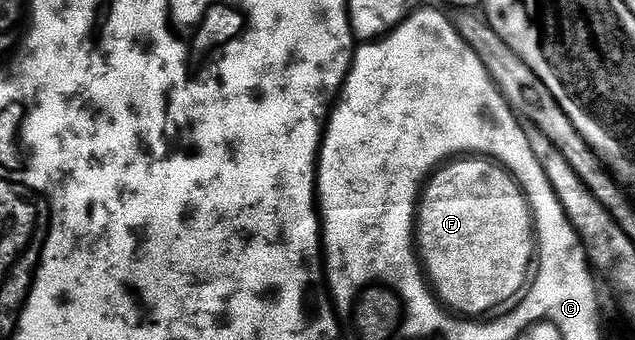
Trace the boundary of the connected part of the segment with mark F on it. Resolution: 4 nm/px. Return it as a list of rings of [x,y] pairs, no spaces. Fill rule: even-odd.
[[[482,157],[456,158],[454,161],[440,166],[430,176],[429,182],[424,186],[421,192],[421,198],[417,204],[415,237],[417,240],[417,254],[421,260],[421,266],[429,280],[430,286],[433,288],[436,296],[440,300],[445,301],[446,306],[452,312],[458,313],[463,317],[483,317],[486,316],[483,315],[486,311],[491,311],[494,307],[501,306],[502,303],[508,302],[507,304],[510,304],[528,286],[529,276],[533,271],[533,260],[537,255],[535,222],[531,220],[531,210],[529,209],[522,189],[519,187],[519,182],[505,168],[499,166],[498,163]]]

